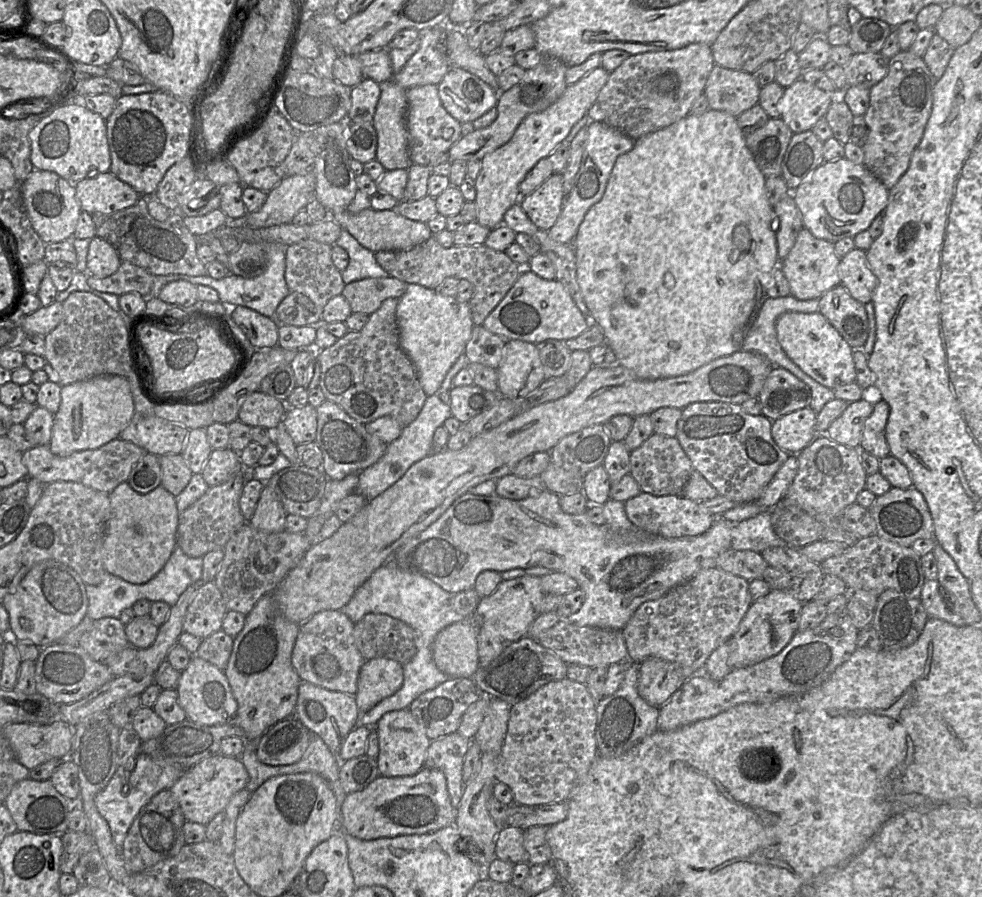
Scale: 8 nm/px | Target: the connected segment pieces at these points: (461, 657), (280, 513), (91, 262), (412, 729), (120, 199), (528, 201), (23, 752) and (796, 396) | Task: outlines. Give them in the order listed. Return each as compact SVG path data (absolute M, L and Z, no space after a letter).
M472 619L455 622L434 639L432 657L436 667L449 678L473 678L479 668L479 625Z
M265 485L261 492L250 524L264 532L281 532L286 529L287 512L271 486Z
M95 236L91 239L87 255L87 272L97 278L111 276L121 266L116 248L108 241Z
M408 708L384 714L376 723L375 730L379 739L377 764L381 776L412 776L425 766L426 753L431 740Z
M110 171L92 174L75 184L82 211L111 214L137 203L140 194Z
M553 173L531 193L520 197L519 204L538 228L549 230L564 204L562 174Z
M63 721L49 724L13 723L4 726L3 733L17 760L29 770L50 760L64 760L69 757L74 737L73 726Z
M773 366L757 397L761 414L775 421L792 411L808 407L811 391L788 370Z

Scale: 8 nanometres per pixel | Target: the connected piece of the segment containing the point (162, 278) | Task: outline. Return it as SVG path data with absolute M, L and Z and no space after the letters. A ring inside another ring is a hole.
M263 241L259 243L266 254L266 269L264 272L254 278L243 278L229 273L222 279L214 279L209 275L190 276L183 274L156 275L150 294L143 296L146 303L148 300L158 297L161 289L172 281L184 280L195 285L205 285L215 289L218 292L220 302L229 304L229 306L245 306L258 313L271 317L275 314L278 305L291 292L285 280L286 270L286 245L277 242Z

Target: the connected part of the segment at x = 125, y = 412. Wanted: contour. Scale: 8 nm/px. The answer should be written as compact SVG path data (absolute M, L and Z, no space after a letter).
M100 375L62 386L61 403L54 414L50 451L66 457L78 451L97 449L119 438L134 415L130 383L120 375Z

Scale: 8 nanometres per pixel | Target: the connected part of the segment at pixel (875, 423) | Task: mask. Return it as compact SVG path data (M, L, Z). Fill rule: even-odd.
M880 395L873 399L873 410L864 423L860 446L880 460L890 455L885 435L889 406Z

